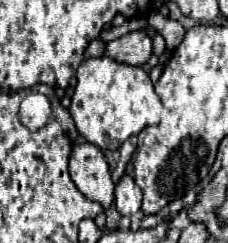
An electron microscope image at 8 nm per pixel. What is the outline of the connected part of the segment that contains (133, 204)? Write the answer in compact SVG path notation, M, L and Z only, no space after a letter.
M124 174L118 182L116 182L116 188L114 188L114 204L118 208L118 212L122 216L132 216L140 210L140 204L142 204L142 192L140 188L136 186L136 182Z

